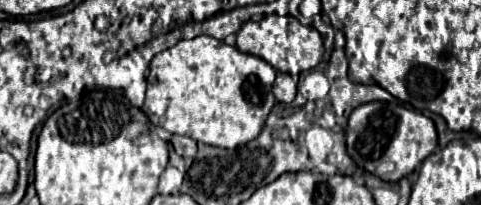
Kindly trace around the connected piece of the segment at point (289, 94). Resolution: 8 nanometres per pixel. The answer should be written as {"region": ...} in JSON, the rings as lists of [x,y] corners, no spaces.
{"region":[[[281,72],[277,74],[277,80],[273,84],[273,94],[279,102],[283,102],[283,104],[293,102],[295,100],[295,88],[297,88],[297,84],[289,74],[281,74]]]}

